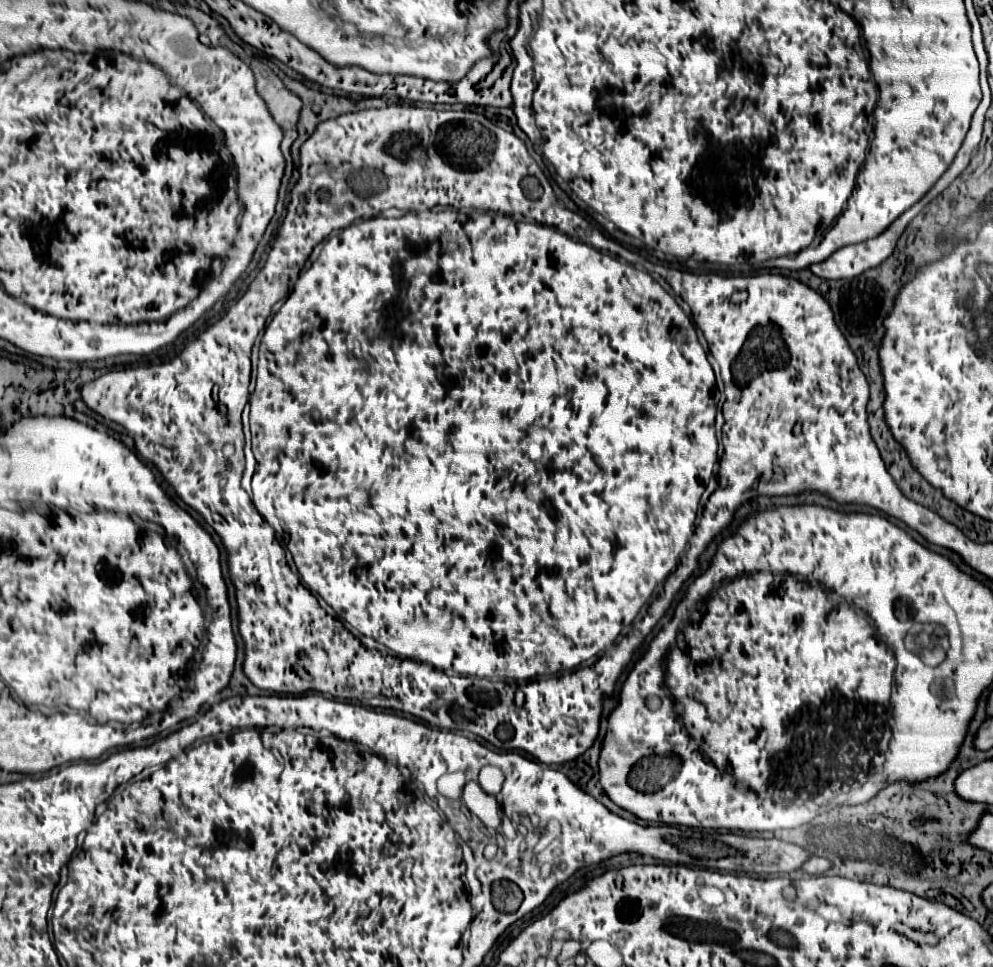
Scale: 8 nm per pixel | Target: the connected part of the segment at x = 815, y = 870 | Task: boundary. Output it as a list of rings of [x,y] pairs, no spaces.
[[[815,856],[811,858],[811,862],[807,862],[807,866],[803,866],[803,870],[809,874],[825,874],[829,868],[831,868],[831,860],[825,856]]]

